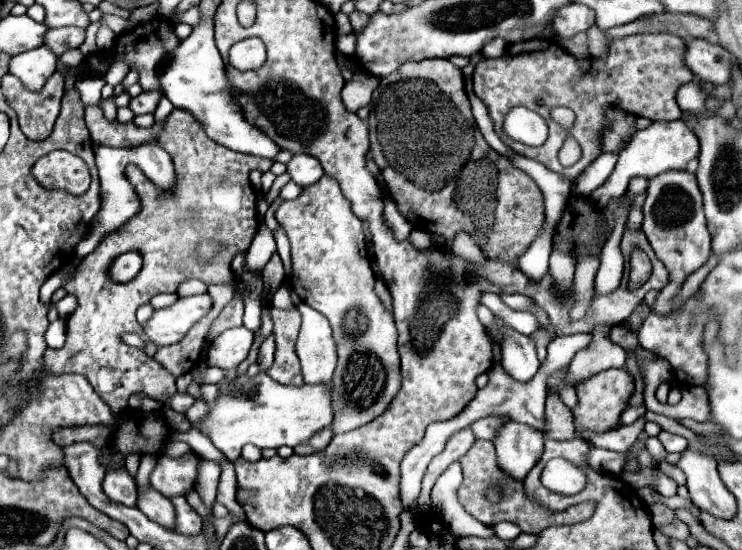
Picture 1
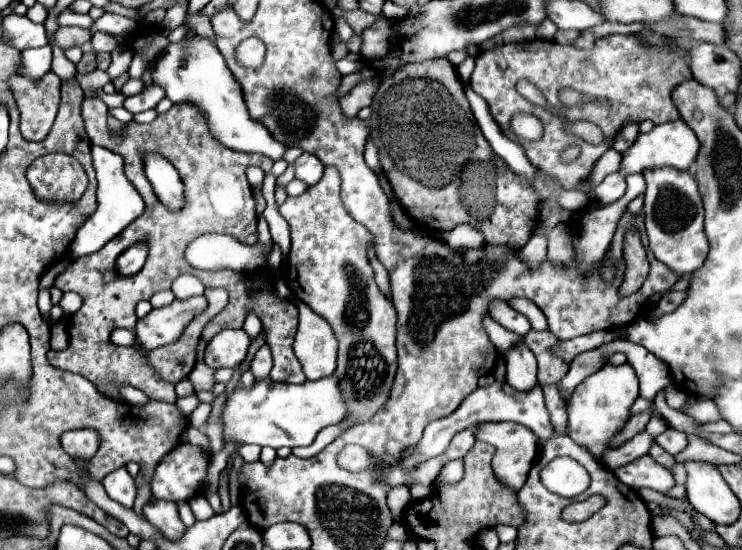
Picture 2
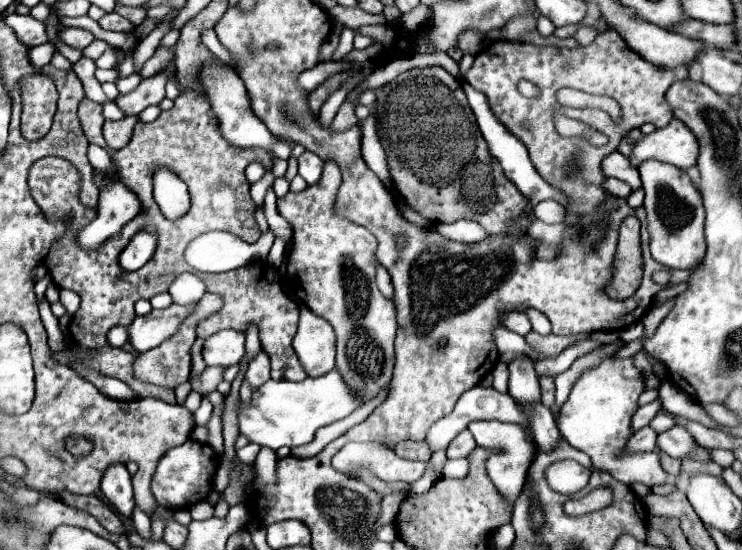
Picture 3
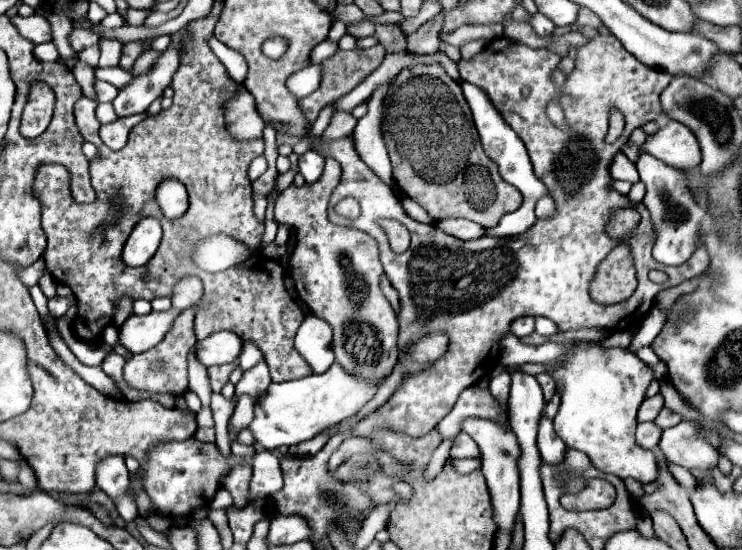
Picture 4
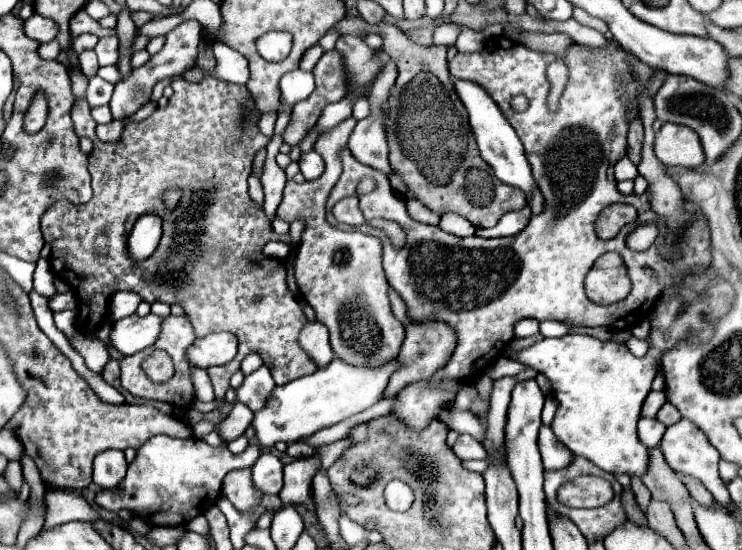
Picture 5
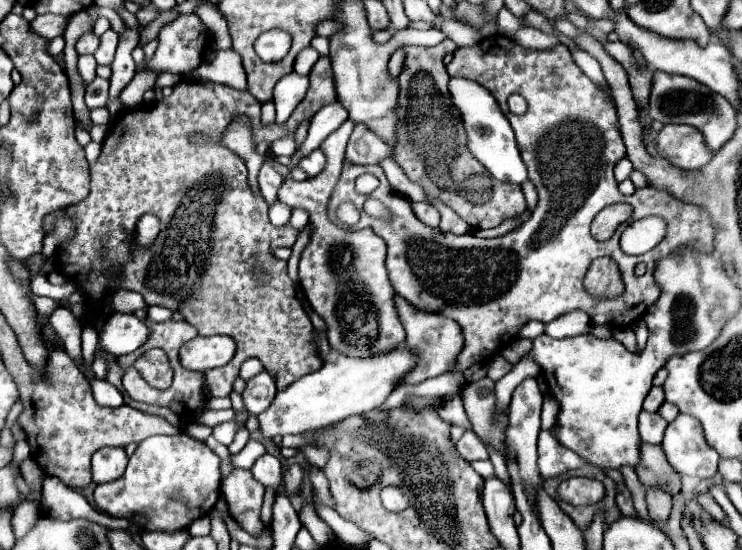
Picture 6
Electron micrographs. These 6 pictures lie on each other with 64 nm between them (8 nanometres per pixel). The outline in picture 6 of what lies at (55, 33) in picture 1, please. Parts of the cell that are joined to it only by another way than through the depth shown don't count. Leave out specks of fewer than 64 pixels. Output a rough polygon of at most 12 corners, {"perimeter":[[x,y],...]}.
{"perimeter":[[94,32],[80,36],[76,42],[78,54],[94,54],[100,38]]}

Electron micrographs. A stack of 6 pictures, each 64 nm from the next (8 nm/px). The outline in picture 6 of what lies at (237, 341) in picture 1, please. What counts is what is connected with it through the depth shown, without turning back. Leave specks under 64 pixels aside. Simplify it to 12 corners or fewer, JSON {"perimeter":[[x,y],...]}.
{"perimeter":[[196,336],[180,348],[188,370],[228,364],[236,344],[228,336]]}

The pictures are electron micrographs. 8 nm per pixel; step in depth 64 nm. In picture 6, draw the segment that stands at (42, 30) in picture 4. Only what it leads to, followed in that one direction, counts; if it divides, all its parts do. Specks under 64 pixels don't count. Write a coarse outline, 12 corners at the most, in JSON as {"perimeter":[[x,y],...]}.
{"perimeter":[[44,14],[30,22],[48,40],[62,36],[68,18]]}

